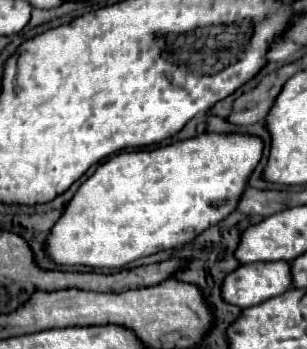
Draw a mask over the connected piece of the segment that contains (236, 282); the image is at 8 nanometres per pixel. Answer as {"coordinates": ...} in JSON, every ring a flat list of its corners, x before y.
{"coordinates":[[289,262,243,264,221,284,221,298,227,304,249,308,275,298,291,288]]}

